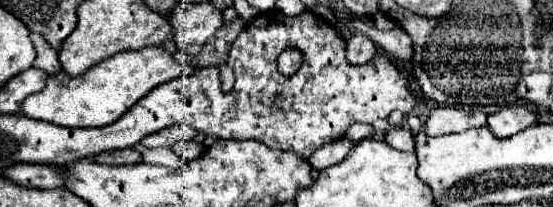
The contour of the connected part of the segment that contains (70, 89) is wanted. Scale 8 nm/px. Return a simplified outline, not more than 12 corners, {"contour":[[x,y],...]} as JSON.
{"contour":[[163,47],[51,75],[27,117],[105,127],[157,85],[191,73]]}

